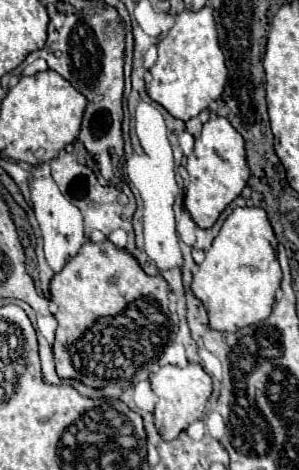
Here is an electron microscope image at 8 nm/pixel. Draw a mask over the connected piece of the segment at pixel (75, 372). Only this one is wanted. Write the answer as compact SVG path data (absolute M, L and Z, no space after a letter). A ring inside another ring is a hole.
M86 241L50 281L58 321L52 351L60 379L78 379L88 387L120 383L122 389L146 381L172 329L168 293L164 277L148 277L128 251L116 249L110 241Z

